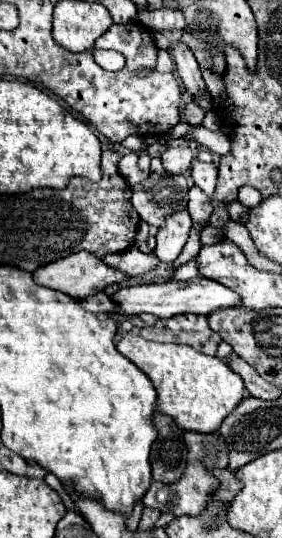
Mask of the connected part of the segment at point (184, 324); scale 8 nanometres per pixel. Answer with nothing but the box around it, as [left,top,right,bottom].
[138,314,222,356]

